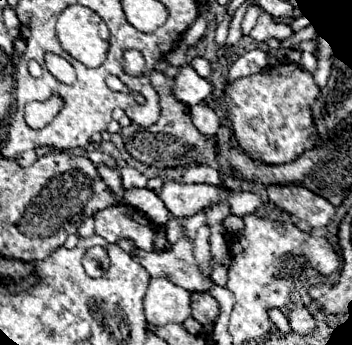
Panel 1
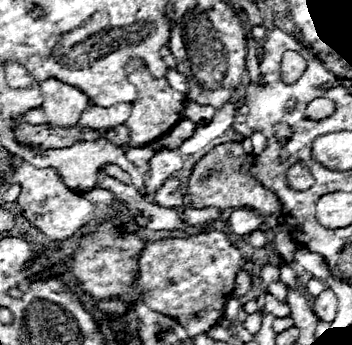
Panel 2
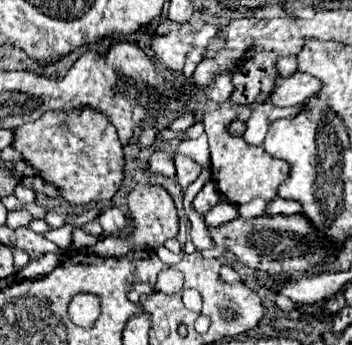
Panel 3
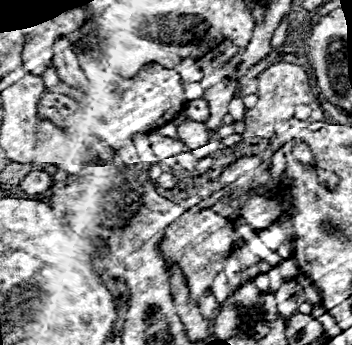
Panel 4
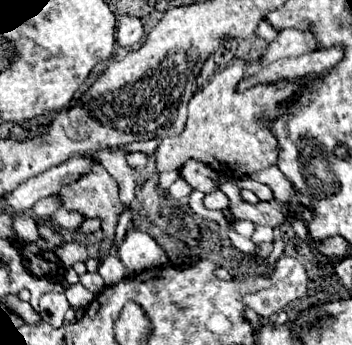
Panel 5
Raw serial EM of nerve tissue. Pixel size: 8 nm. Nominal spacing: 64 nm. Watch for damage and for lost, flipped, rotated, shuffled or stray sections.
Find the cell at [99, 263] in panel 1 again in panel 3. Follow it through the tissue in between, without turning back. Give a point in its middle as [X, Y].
[244, 172]

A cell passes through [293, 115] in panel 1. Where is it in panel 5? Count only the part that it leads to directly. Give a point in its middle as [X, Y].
[97, 196]

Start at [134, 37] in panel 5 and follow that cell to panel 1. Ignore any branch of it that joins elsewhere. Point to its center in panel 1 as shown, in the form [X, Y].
[300, 320]

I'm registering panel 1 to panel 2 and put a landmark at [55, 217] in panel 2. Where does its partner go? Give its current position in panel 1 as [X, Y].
[271, 262]

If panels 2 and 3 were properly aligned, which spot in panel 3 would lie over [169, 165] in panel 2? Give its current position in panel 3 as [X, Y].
[184, 166]

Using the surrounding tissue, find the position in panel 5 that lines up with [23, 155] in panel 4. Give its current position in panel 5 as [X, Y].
[167, 29]

